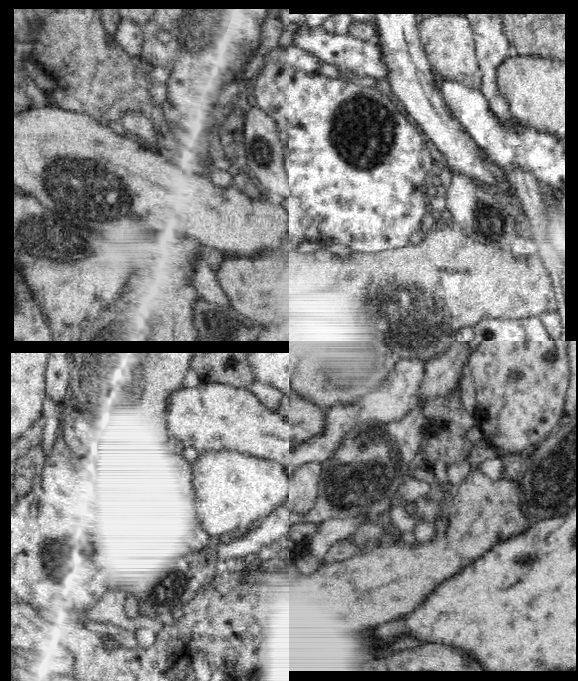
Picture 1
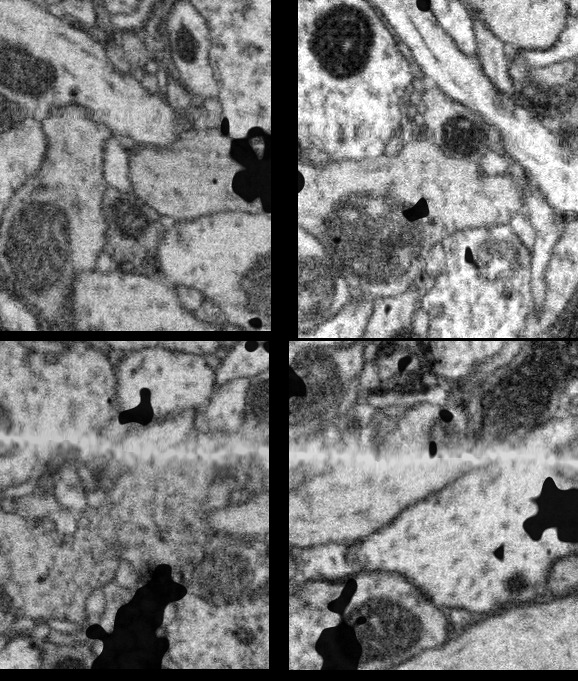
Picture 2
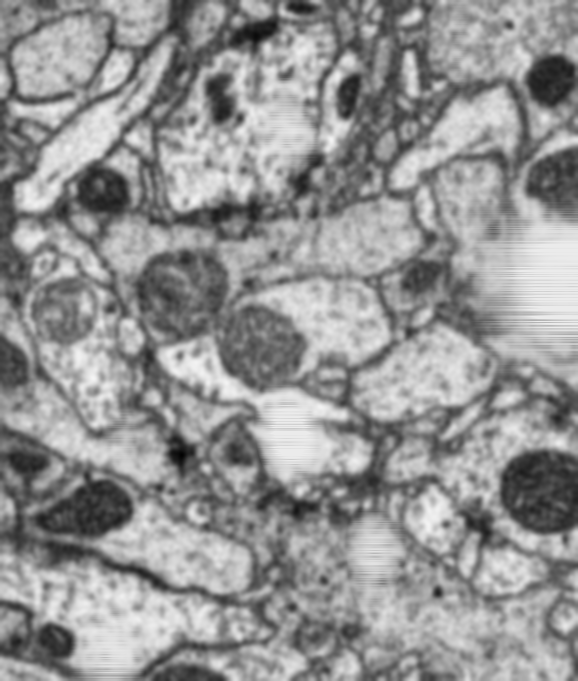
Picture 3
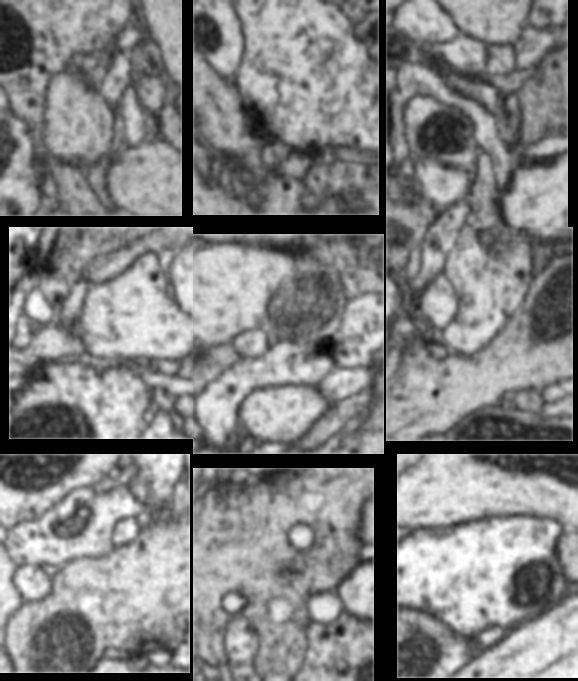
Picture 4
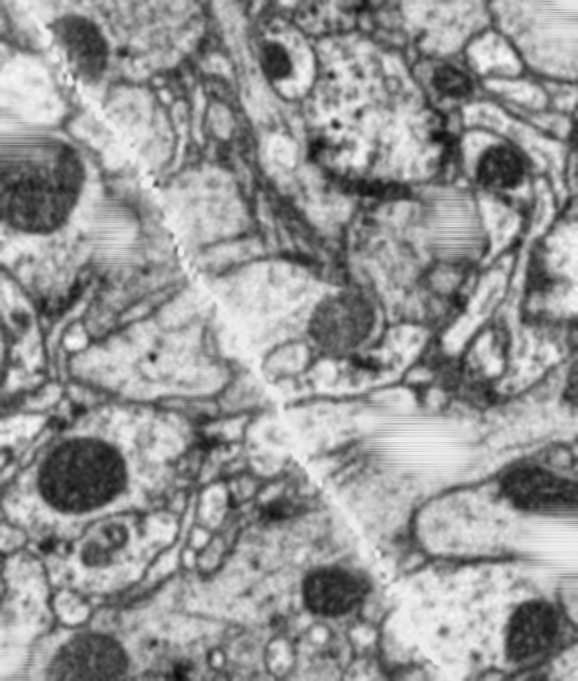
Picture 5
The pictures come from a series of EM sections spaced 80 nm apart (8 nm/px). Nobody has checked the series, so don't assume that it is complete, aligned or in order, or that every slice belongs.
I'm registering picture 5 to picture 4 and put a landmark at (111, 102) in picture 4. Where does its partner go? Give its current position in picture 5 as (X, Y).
(179, 123)

